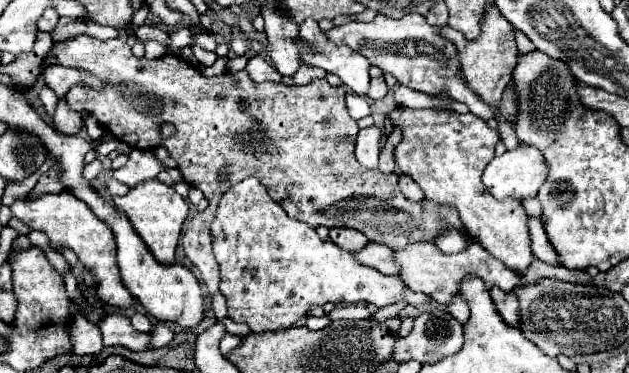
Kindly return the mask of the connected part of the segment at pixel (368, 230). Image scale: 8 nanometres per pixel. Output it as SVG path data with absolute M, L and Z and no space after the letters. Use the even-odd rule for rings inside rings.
M78 36L54 46L60 48L56 52L58 64L86 68L106 78L106 90L102 92L74 86L66 94L72 110L94 114L104 130L128 146L168 146L166 150L176 160L186 184L200 188L208 198L210 206L184 224L182 246L190 262L200 270L210 296L218 294L220 282L218 262L212 254L210 224L222 194L246 176L256 176L290 218L314 228L356 228L372 242L382 242L392 250L412 242L430 242L442 226L440 218L464 234L454 208L430 200L408 200L398 190L396 174L364 168L356 160L354 144L360 128L346 112L346 90L342 86L330 86L324 78L306 86L286 86L282 82L254 84L244 70L206 78L174 54L156 60L136 58L122 38L100 42L90 36ZM242 98L250 104L248 114L238 108ZM162 122L172 122L178 128L178 134L166 142L160 138ZM220 170L232 174L224 184L216 180Z

